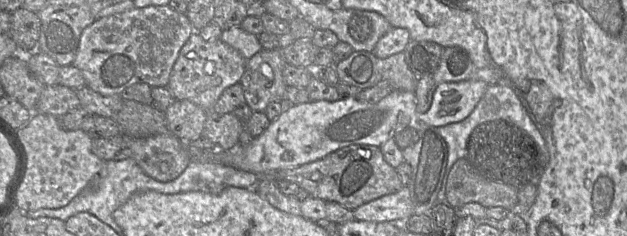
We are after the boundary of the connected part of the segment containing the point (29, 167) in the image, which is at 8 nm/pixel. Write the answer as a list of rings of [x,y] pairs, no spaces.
[[[33,112],[29,121],[18,129],[19,139],[27,155],[26,172],[17,192],[17,208],[23,213],[32,213],[41,209],[57,209],[68,205],[84,192],[100,173],[104,161],[91,149],[92,137],[83,130],[64,130],[58,117]]]

